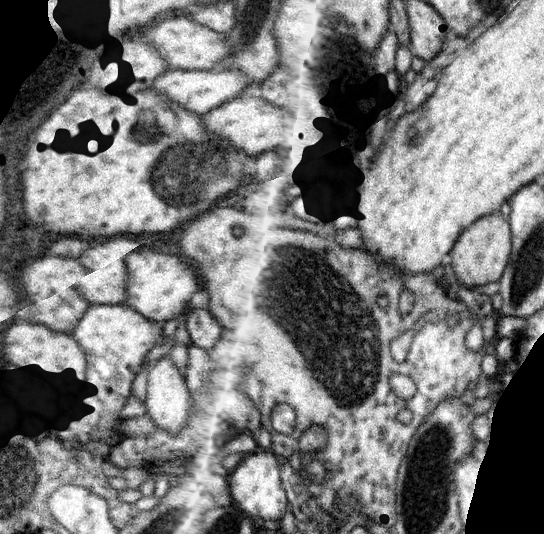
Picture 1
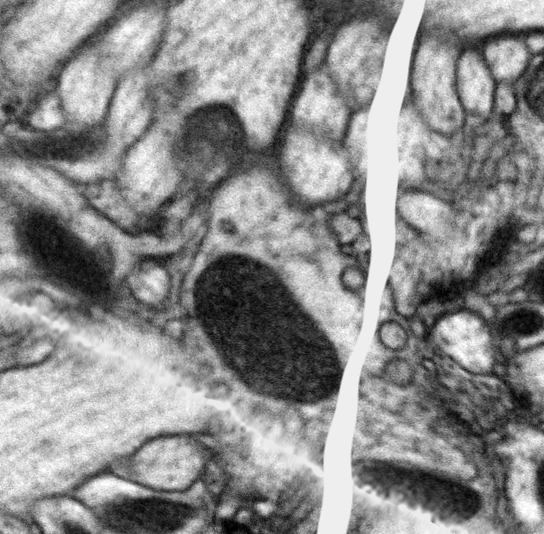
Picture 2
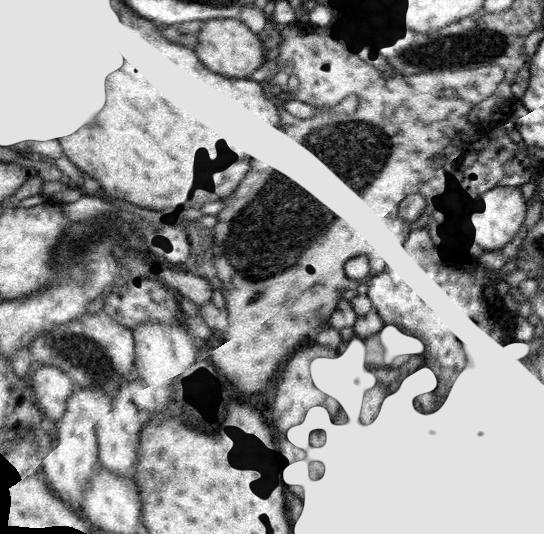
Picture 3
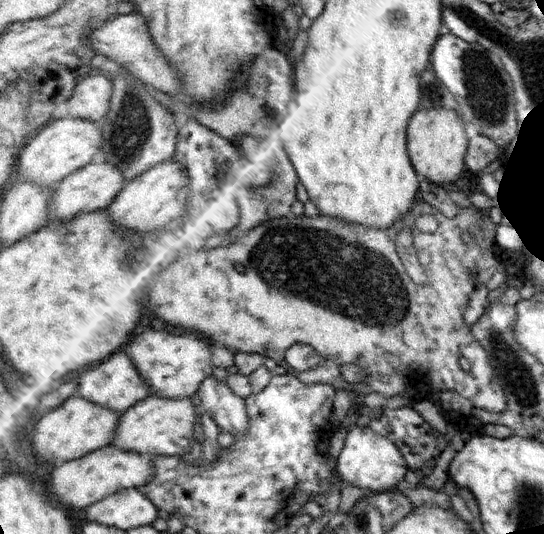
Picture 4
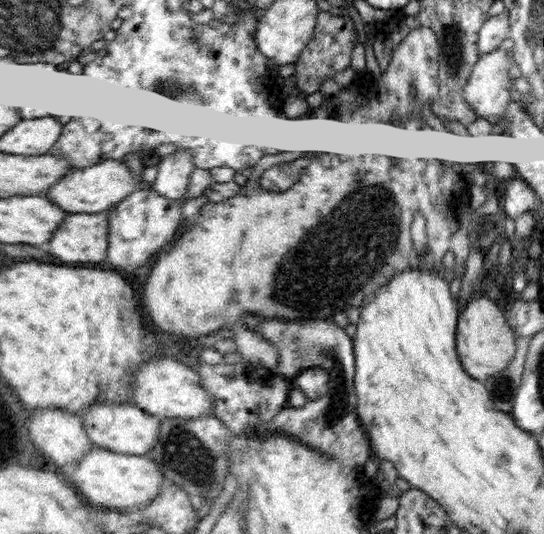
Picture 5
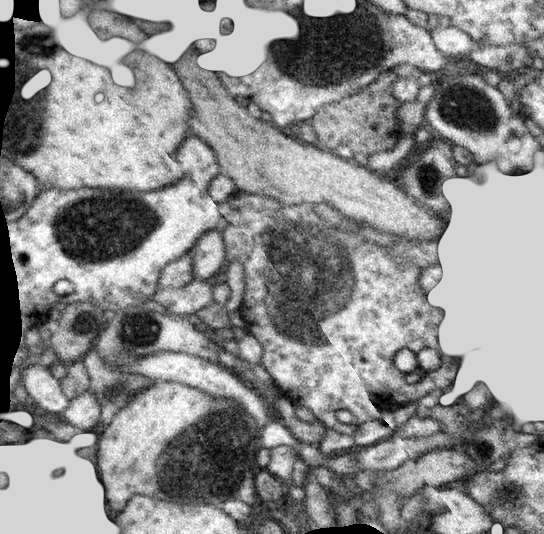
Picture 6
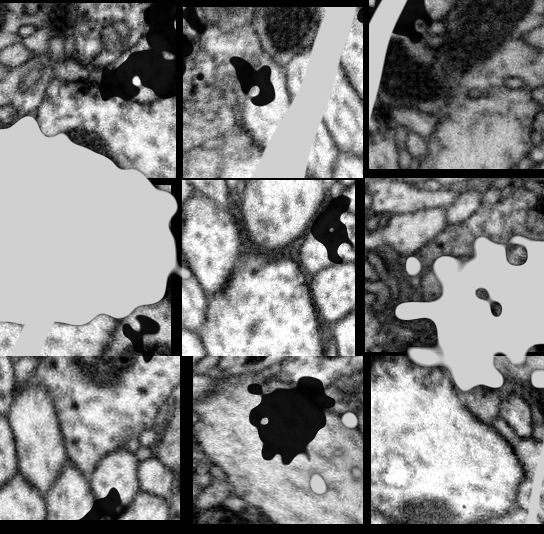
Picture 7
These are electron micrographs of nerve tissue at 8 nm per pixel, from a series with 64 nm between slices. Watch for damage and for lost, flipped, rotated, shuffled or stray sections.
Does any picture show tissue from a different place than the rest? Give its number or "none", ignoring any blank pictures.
6

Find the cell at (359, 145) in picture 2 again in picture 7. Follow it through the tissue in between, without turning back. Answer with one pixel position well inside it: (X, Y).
(39, 451)

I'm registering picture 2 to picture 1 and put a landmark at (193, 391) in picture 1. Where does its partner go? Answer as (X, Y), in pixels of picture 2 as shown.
(423, 244)

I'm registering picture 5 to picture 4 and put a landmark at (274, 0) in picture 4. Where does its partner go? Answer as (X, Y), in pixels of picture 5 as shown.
(379, 514)

